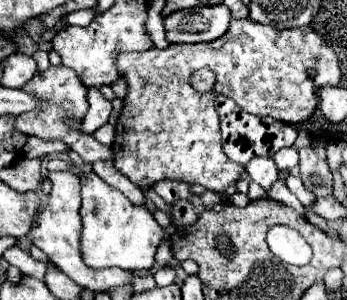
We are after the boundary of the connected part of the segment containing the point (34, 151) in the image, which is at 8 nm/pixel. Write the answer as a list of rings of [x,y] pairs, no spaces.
[[[28,136],[24,146],[24,155],[27,158],[41,158],[42,156],[70,151],[70,147],[59,140],[44,141],[38,137]]]

